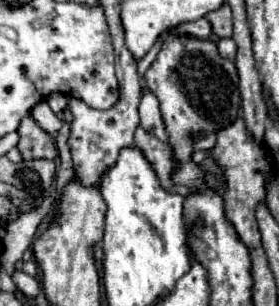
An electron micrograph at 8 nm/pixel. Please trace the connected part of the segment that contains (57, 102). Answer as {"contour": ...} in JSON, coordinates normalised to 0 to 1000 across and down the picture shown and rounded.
{"contour":[[[190,304],[190,310],[176,310],[176,317],[168,317],[168,337],[183,343],[183,356],[190,356],[197,369],[211,369],[219,356],[233,356],[233,350],[240,350],[247,317],[240,317],[233,304]]]}

